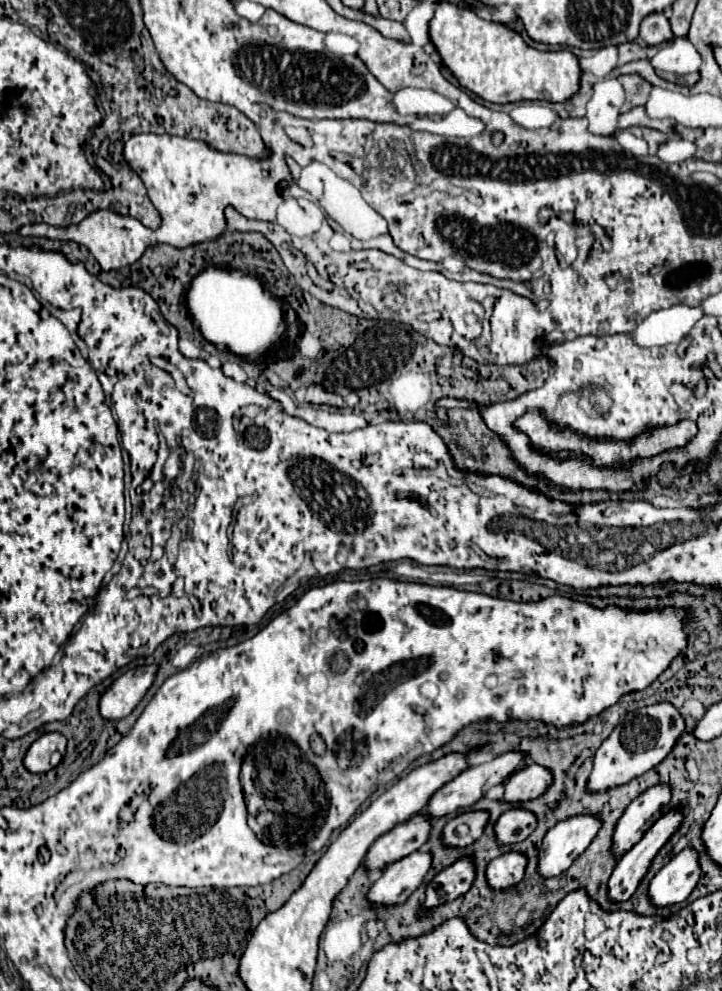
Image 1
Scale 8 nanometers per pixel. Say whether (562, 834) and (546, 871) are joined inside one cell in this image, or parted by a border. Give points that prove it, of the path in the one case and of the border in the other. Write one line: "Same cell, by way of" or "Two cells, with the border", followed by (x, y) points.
Same cell, by way of (557, 853)

